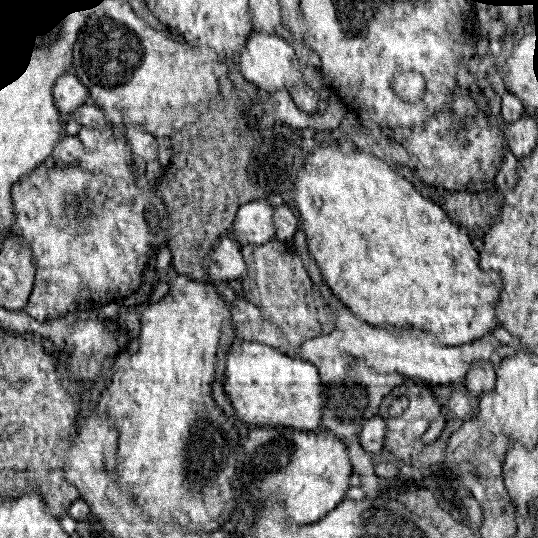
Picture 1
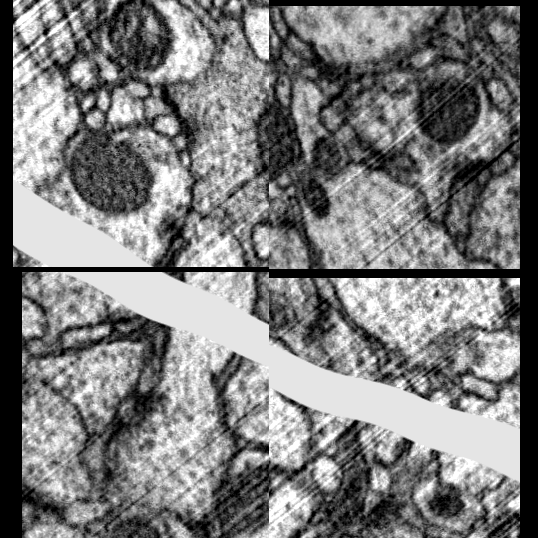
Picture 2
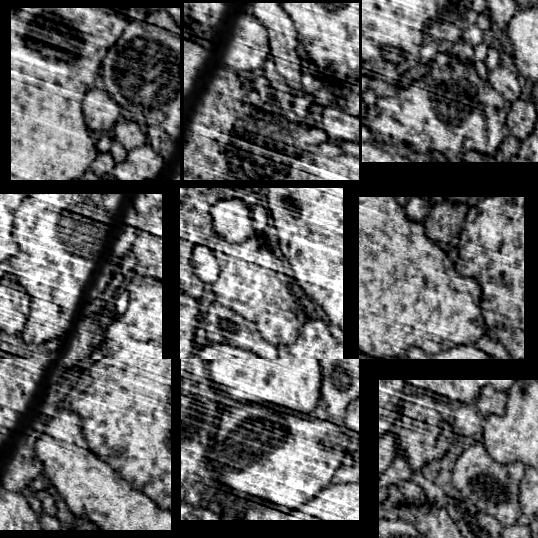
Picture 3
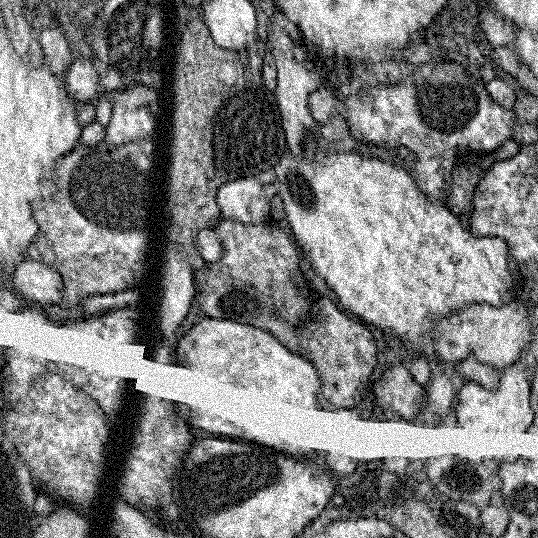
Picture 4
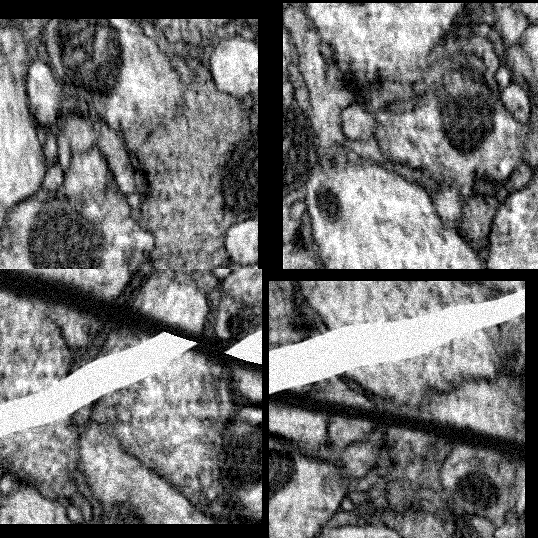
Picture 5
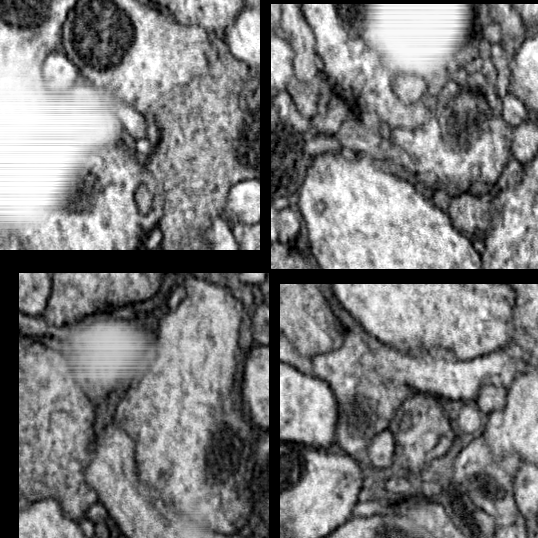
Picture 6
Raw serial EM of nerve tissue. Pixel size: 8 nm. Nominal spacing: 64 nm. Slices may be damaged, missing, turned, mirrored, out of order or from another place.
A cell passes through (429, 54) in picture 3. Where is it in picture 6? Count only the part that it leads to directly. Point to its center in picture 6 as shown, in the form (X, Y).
(470, 50)

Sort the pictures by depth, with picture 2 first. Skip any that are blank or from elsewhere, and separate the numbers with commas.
2, 4, 5, 3, 6, 1

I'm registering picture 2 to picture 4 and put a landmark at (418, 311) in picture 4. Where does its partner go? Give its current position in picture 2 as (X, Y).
(417, 329)

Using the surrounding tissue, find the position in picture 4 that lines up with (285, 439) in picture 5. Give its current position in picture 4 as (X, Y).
(265, 444)

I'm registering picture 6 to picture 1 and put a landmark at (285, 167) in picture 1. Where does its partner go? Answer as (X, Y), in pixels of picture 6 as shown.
(287, 170)

